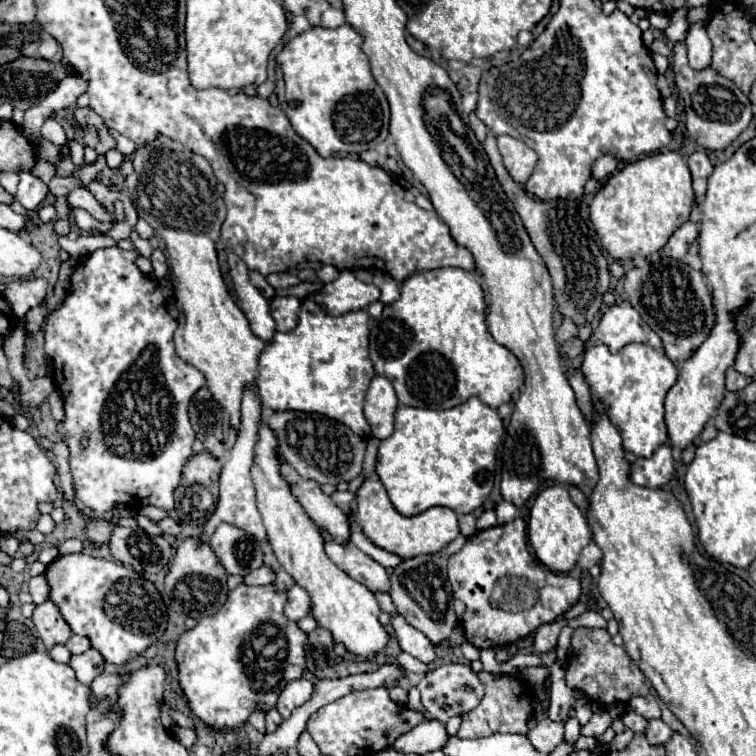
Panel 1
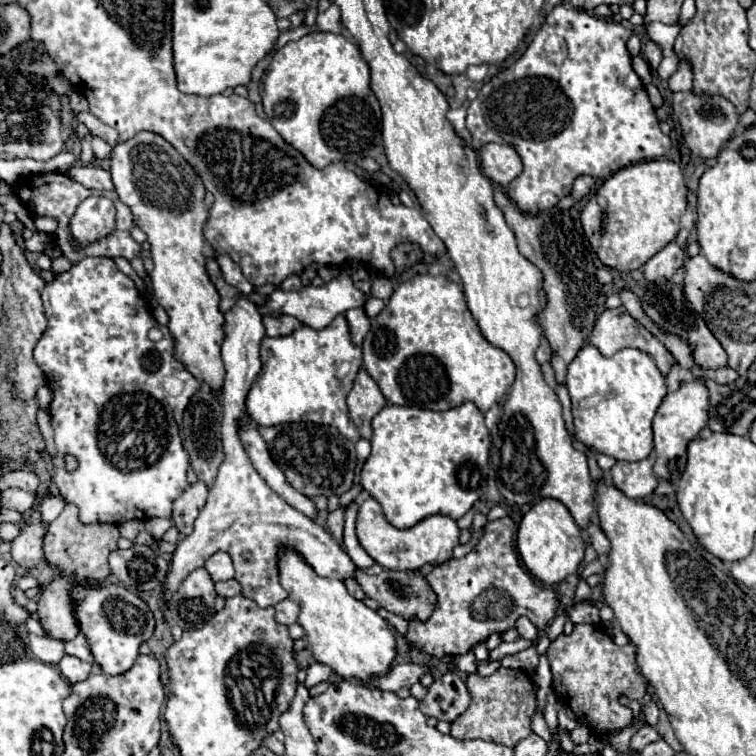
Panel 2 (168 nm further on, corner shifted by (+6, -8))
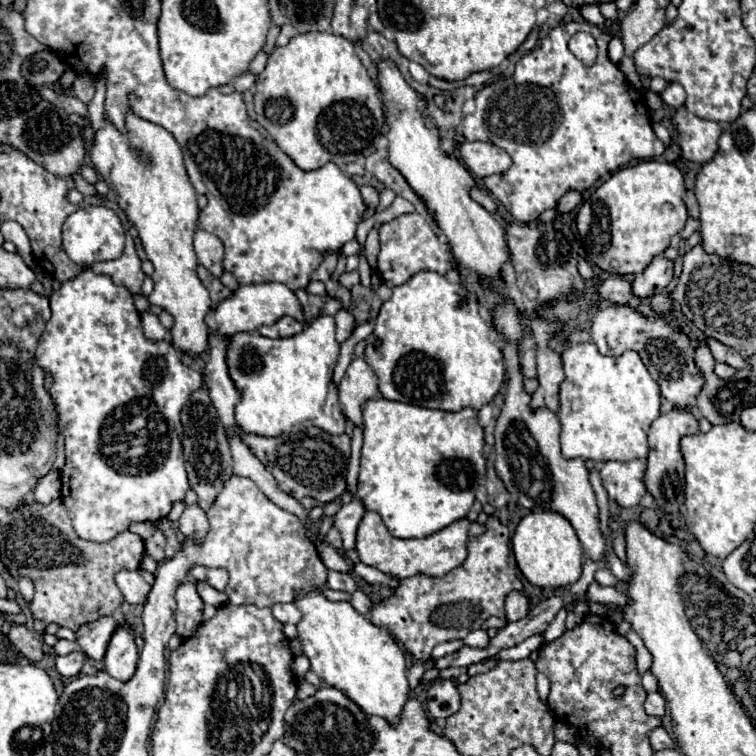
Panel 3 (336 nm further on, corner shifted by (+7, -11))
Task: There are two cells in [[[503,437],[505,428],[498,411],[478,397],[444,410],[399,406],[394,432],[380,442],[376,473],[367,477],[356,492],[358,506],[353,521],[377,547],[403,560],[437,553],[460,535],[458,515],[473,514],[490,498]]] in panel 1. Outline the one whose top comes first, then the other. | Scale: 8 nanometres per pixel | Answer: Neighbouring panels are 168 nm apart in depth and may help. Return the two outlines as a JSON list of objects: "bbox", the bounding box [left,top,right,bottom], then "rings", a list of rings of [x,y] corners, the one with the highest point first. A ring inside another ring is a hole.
[{"bbox":[375,397,505,517],"rings":[[[470,397],[458,407],[444,410],[399,406],[395,412],[394,432],[380,442],[375,474],[401,515],[412,517],[438,506],[447,507],[457,515],[473,514],[485,505],[494,489],[495,464],[503,437],[505,428],[498,411],[478,397]]]},{"bbox":[353,474,460,560],"rings":[[[376,474],[367,477],[362,484],[356,492],[358,506],[353,521],[357,522],[363,534],[377,547],[406,560],[423,554],[437,553],[460,535],[458,515],[455,511],[438,506],[407,517],[395,509],[385,486]]]}]

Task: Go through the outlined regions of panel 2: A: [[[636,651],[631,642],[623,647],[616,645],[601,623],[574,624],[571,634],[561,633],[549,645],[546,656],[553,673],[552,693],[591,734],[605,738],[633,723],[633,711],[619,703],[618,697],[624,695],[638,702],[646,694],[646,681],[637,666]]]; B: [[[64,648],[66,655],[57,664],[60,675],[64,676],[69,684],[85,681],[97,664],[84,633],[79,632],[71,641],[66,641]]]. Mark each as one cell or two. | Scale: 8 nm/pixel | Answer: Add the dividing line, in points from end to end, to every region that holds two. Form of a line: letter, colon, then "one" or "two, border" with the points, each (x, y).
A: one
B: two, border (66, 655), (73, 654), (83, 658), (94, 667)

